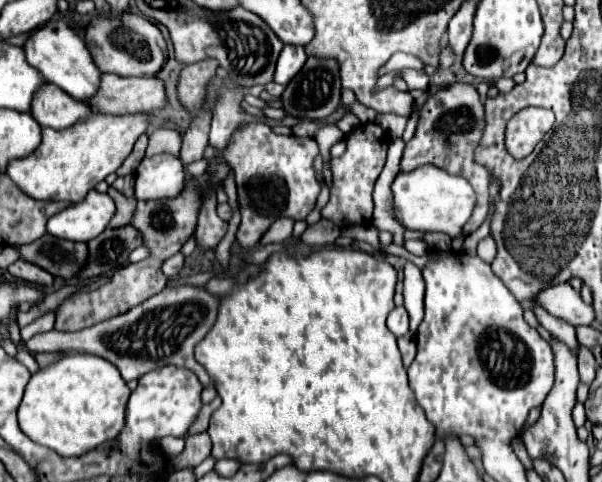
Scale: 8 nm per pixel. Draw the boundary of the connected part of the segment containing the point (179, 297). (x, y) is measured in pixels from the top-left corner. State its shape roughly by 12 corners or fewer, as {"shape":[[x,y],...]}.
{"shape":[[173,286],[79,332],[31,336],[33,354],[95,354],[127,382],[175,364],[209,376],[193,346],[221,296]]}

